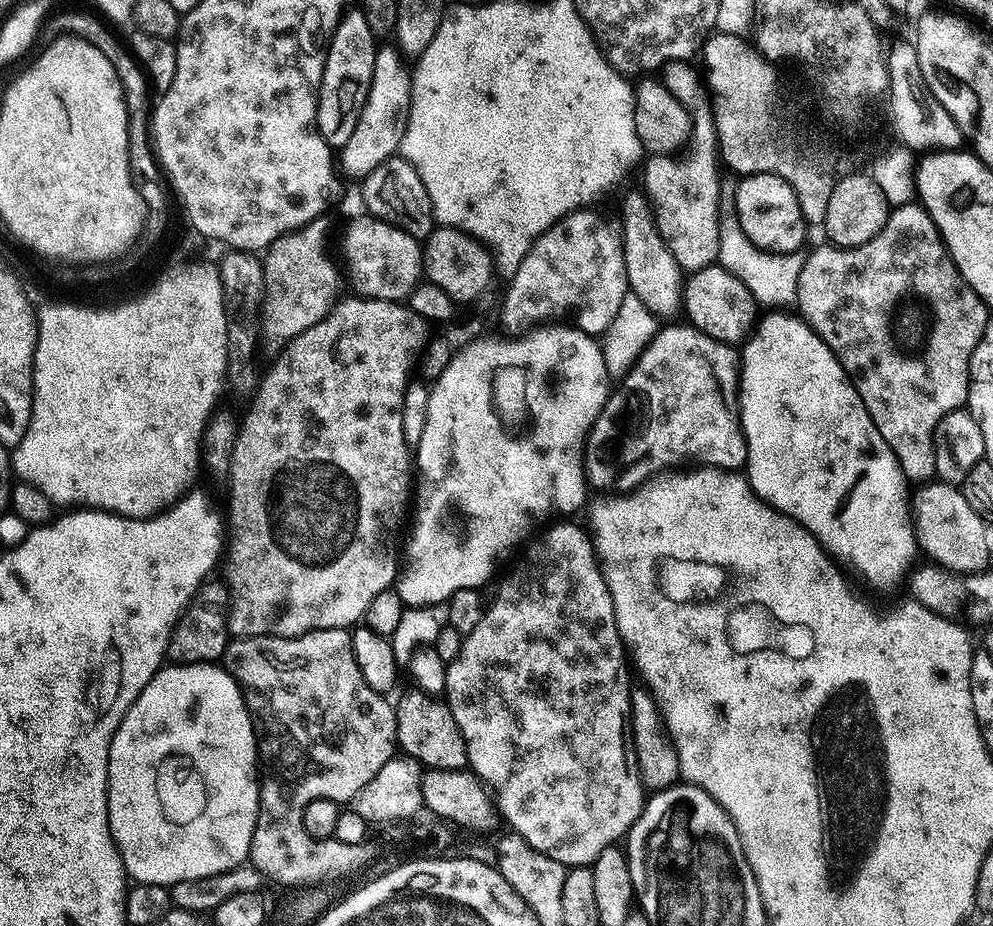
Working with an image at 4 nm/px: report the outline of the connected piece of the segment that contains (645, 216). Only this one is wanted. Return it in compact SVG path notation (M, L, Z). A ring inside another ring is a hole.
M643 191L628 192L624 196L620 212L624 237L624 265L628 275L631 295L640 299L640 304L656 316L672 316L679 313L684 299L684 281L680 264L670 254L662 234L652 219L651 206Z

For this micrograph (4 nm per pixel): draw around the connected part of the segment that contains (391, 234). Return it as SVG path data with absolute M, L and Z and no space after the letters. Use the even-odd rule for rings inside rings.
M363 214L348 224L344 232L344 268L355 295L369 300L407 301L424 276L421 241L371 214Z

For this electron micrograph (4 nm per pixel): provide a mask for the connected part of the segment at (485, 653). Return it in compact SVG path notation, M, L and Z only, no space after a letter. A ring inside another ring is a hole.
M555 524L548 526L553 528L545 527L545 532L540 537L537 535L523 549L524 557L501 582L496 597L485 607L484 616L478 622L478 626L474 626L474 630L470 630L463 637L460 653L447 663L443 695L464 739L468 755L467 767L494 793L499 815L508 819L508 828L521 835L534 849L564 865L591 866L598 854L602 854L602 850L619 845L627 837L628 831L634 826L644 808L646 789L640 785L638 762L632 741L632 688L630 683L628 684L630 664L626 659L624 642L616 629L614 602L610 598L610 590L605 586L603 576L598 574L598 561L596 550L592 547L592 537L583 527L580 529L576 524Z

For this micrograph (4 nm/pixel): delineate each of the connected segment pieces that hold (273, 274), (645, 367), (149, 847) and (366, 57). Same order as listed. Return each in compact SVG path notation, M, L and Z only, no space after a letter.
M323 219L280 236L263 253L264 299L260 306L259 331L275 346L283 346L302 330L310 330L337 303L336 270L323 252Z
M681 322L681 324L672 324L669 328L661 327L656 333L656 337L652 339L650 343L646 346L646 350L642 350L642 354L634 363L632 363L632 369L628 372L628 375L623 377L622 384L624 388L628 391L628 412L632 415L632 425L628 428L628 437L624 440L624 445L620 448L620 456L623 459L625 465L632 462L636 462L636 456L644 456L644 452L652 452L652 456L660 456L660 460L664 461L666 466L680 466L683 460L692 460L688 462L695 462L700 466L711 466L713 468L727 468L729 470L740 470L747 465L748 462L748 447L746 446L746 438L744 437L744 427L740 424L740 401L738 399L738 393L740 390L740 366L738 363L738 352L733 345L724 344L720 340L715 340L710 338L706 333L698 331L696 328L689 326L687 323Z
M169 663L160 667L150 682L138 694L138 698L126 710L114 738L110 742L108 759L108 825L116 848L124 863L125 873L137 884L162 884L173 886L187 879L206 878L218 875L243 865L248 860L250 842L254 838L254 826L260 809L260 781L258 779L258 749L256 730L252 727L252 715L240 692L236 679L219 663L199 664Z
M345 11L328 42L328 53L324 59L324 73L320 83L320 94L316 98L316 129L334 150L343 148L358 126L358 114L366 102L370 90L370 78L374 74L374 58L378 37L370 30L363 11Z

